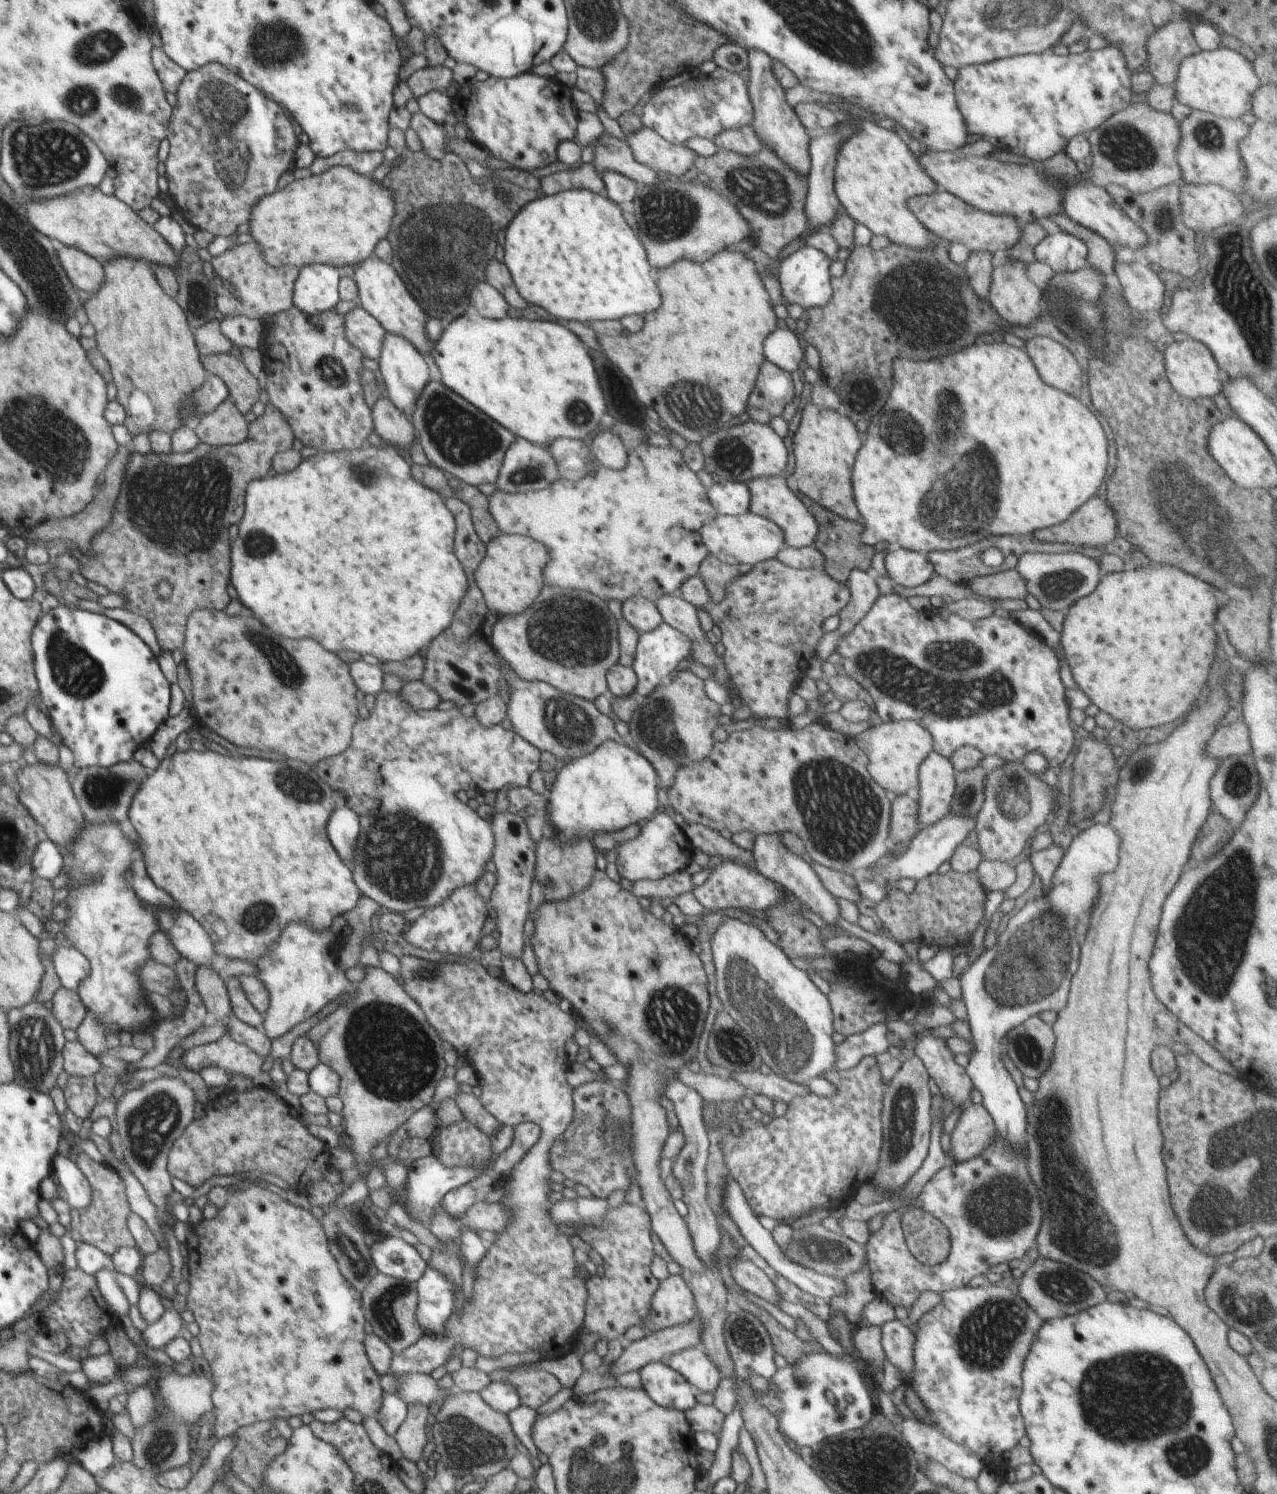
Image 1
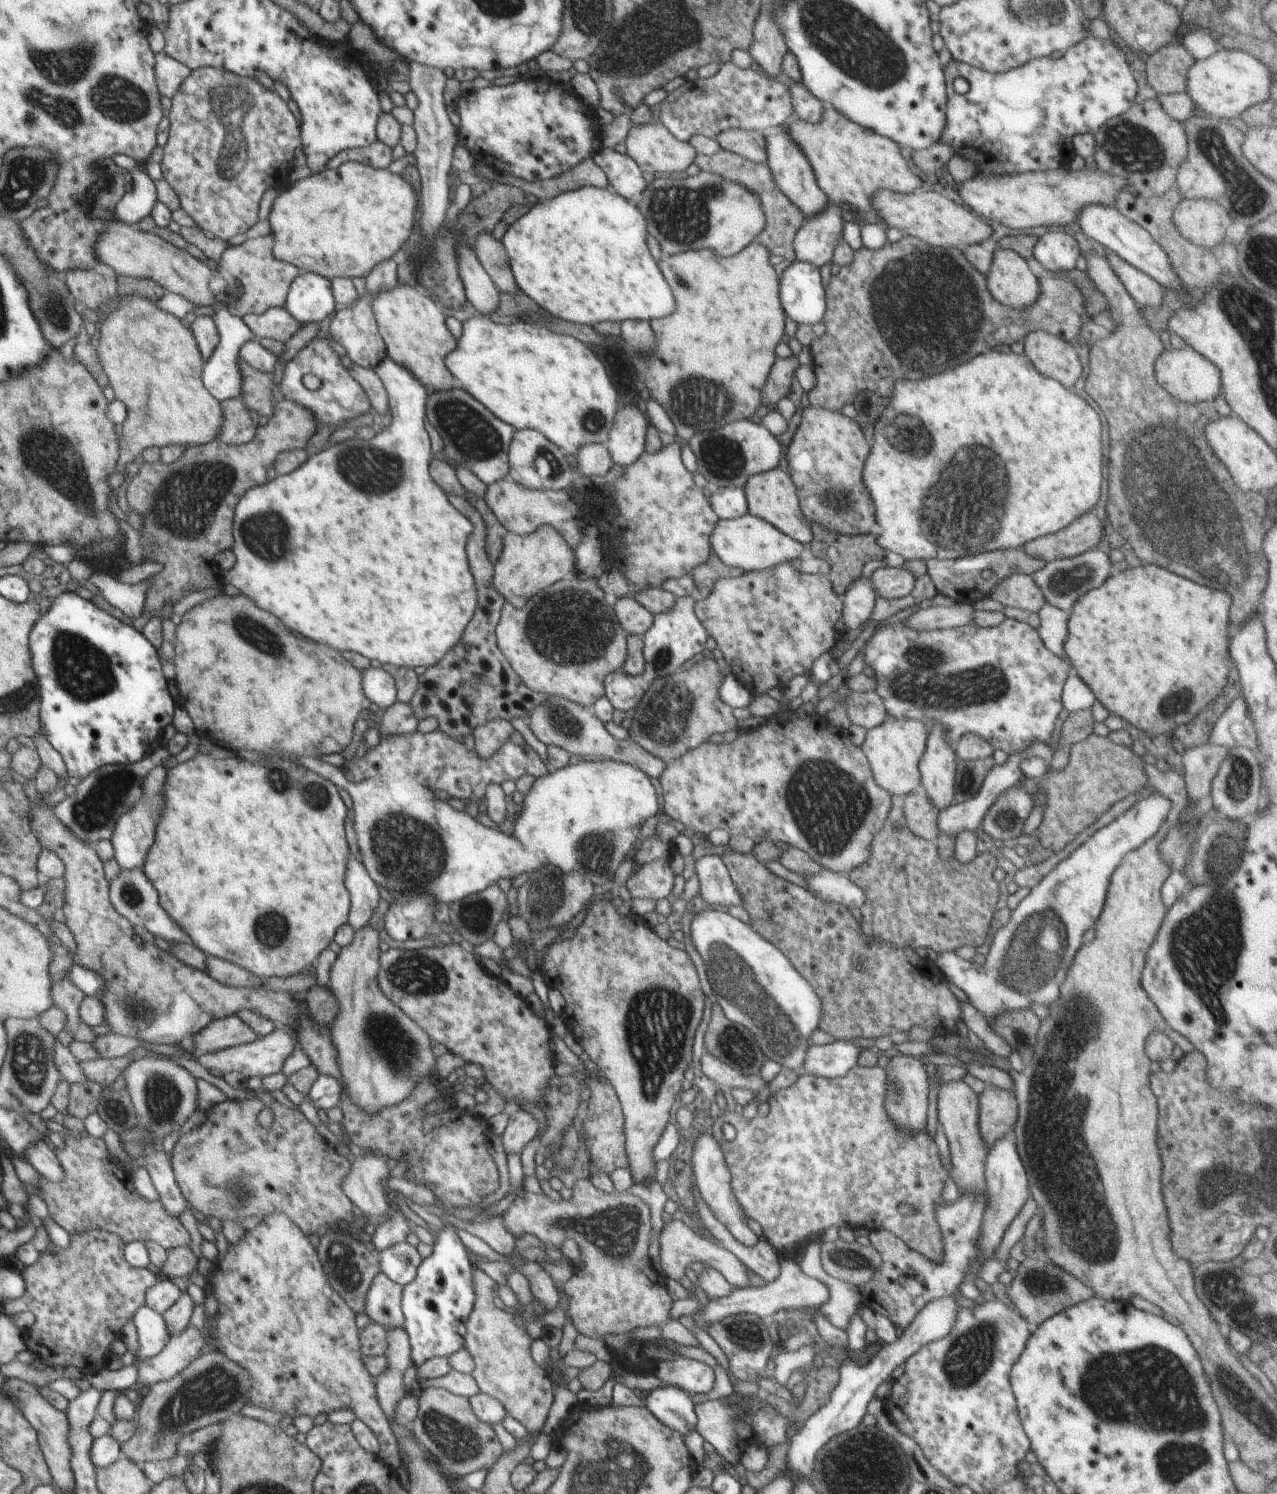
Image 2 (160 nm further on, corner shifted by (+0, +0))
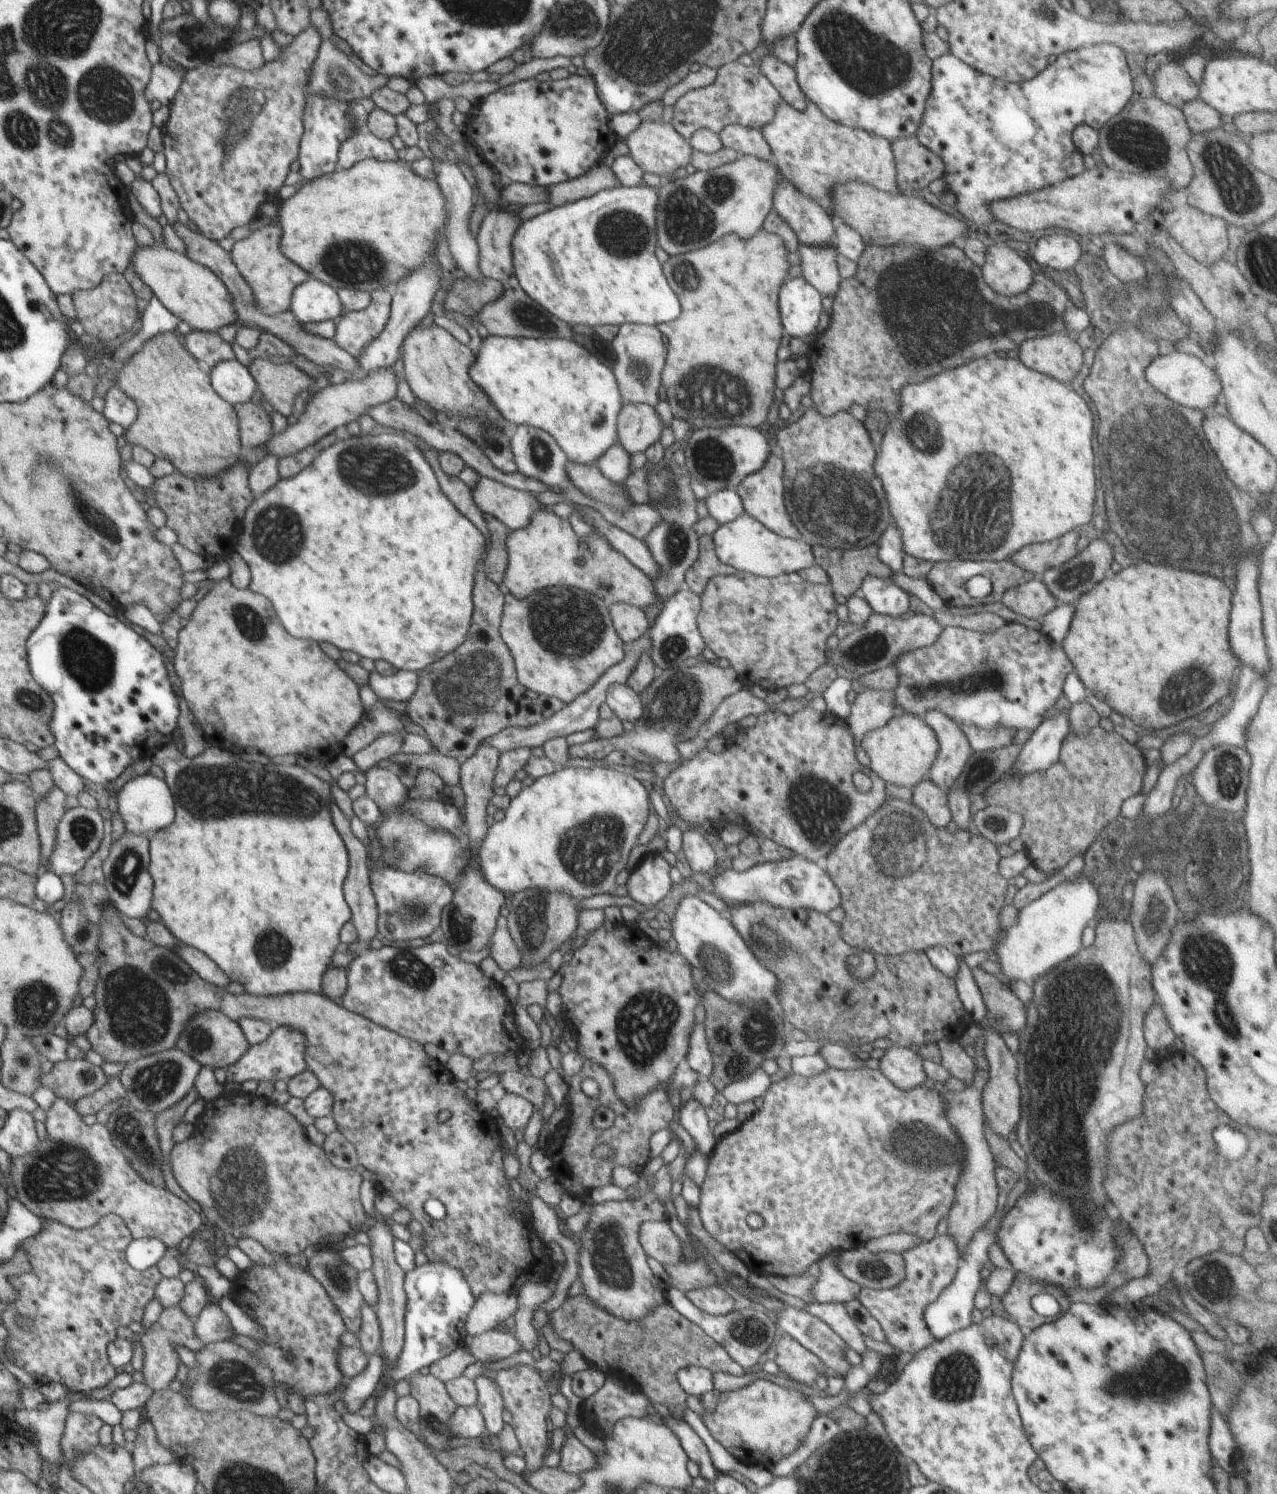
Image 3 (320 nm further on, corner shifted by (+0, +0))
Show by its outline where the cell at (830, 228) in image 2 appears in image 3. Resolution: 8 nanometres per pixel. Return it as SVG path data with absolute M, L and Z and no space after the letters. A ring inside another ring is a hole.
M799 246L802 277L823 296L836 296L842 278L837 267L838 253L832 247Z

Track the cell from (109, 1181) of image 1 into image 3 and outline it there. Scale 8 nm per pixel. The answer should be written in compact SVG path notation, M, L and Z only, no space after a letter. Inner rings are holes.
M62 1098L52 1101L44 1124L46 1138L31 1145L31 1153L28 1151L24 1156L10 1156L10 1174L18 1194L17 1199L37 1217L60 1221L63 1226L80 1229L92 1227L102 1217L115 1214L124 1219L134 1239L158 1237L166 1243L167 1248L176 1246L179 1242L187 1244L198 1233L202 1222L200 1213L167 1188L156 1188L147 1183L114 1146L110 1131L105 1125L86 1124L75 1107Z

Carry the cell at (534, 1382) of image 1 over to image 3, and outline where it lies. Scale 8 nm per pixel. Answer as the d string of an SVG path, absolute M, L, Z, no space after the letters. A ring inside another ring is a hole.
M519 1364L509 1370L488 1372L486 1375L498 1383L503 1396L503 1406L512 1413L511 1425L520 1442L521 1450L525 1454L525 1469L522 1476L531 1475L534 1471L545 1467L544 1457L550 1448L548 1430L546 1429L546 1418L548 1418L553 1407L550 1392L542 1378L530 1365Z

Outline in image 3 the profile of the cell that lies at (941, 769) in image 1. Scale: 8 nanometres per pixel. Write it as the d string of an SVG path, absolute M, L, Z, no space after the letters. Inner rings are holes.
M929 710L925 721L936 733L939 751L934 764L929 768L927 778L948 793L954 788L956 779L962 774L972 750L969 740L952 717L941 710Z

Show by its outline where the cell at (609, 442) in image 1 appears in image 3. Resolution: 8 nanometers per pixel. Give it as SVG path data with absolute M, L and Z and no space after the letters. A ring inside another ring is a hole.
M624 403L618 415L617 431L619 442L630 454L644 452L659 440L664 428L656 409L646 403Z

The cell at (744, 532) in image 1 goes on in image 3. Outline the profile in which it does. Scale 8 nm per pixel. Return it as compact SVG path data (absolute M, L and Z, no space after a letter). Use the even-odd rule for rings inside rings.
M745 512L733 521L720 525L712 537L715 553L725 565L759 577L771 579L797 573L815 564L812 544L804 538L788 538L776 534Z

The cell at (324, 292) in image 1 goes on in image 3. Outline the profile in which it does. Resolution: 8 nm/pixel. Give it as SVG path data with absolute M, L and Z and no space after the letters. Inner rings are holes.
M308 278L292 293L290 310L303 324L337 321L342 308L337 291L320 279Z

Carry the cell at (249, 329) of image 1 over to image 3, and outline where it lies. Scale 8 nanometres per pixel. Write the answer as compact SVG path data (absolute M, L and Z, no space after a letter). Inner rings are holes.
M238 359L219 362L209 374L214 390L231 405L250 401L257 388L257 382Z

